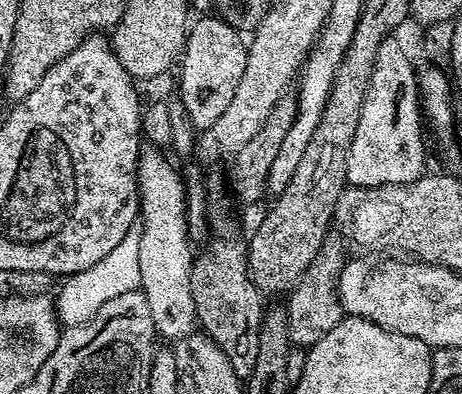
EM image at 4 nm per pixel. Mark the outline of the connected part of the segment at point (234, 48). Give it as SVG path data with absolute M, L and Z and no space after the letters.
M198 17L189 24L186 50L183 51L180 60L180 98L184 109L188 109L188 117L196 129L205 129L220 121L220 113L228 109L228 101L232 101L236 94L236 85L240 85L240 76L244 74L246 64L247 44L243 36L235 28L229 27L221 17L206 18L210 17Z

